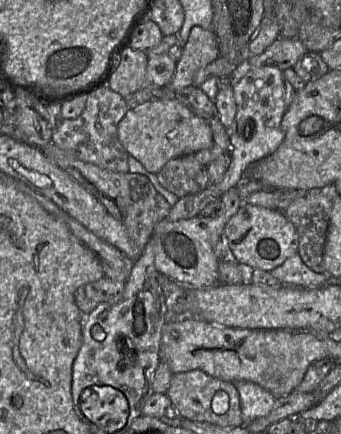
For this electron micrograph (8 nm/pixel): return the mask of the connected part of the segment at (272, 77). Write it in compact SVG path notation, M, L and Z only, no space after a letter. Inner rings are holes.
M272 66L244 69L233 83L233 92L237 112L227 129L231 157L227 170L217 183L208 184L202 191L178 199L165 220L174 222L198 216L206 204L219 199L227 190L238 187L243 182L245 170L252 162L271 154L283 142L281 121L296 92L285 79L283 71Z

